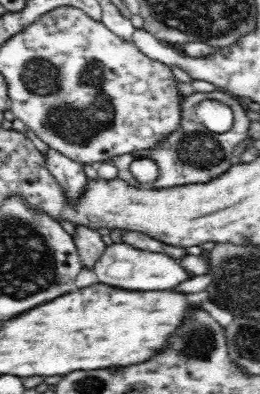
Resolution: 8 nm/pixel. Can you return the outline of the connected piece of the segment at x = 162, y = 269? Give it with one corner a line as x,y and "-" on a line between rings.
113,243
95,261
92,270
97,277
97,283
121,290
147,292
147,290
169,290
169,288
189,280
191,277
185,274
179,263
179,259
169,258
158,252
147,252
127,244

